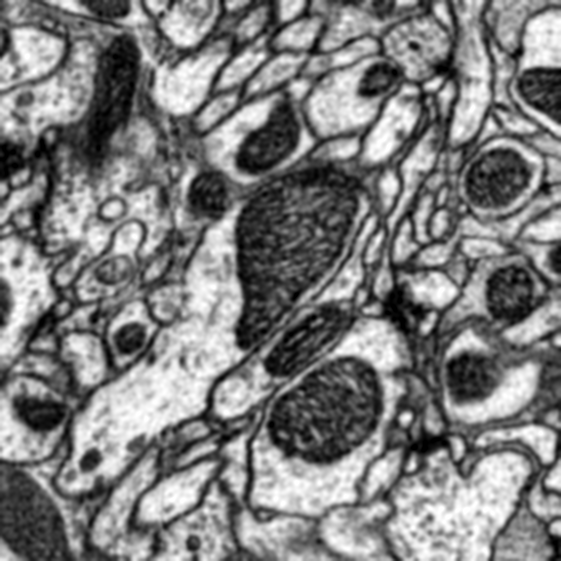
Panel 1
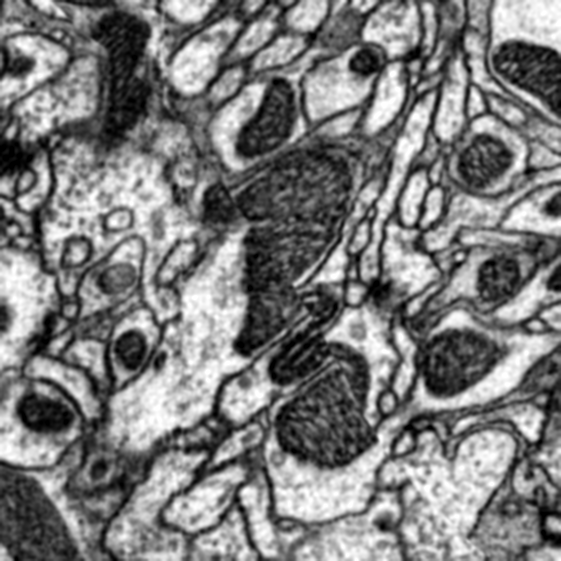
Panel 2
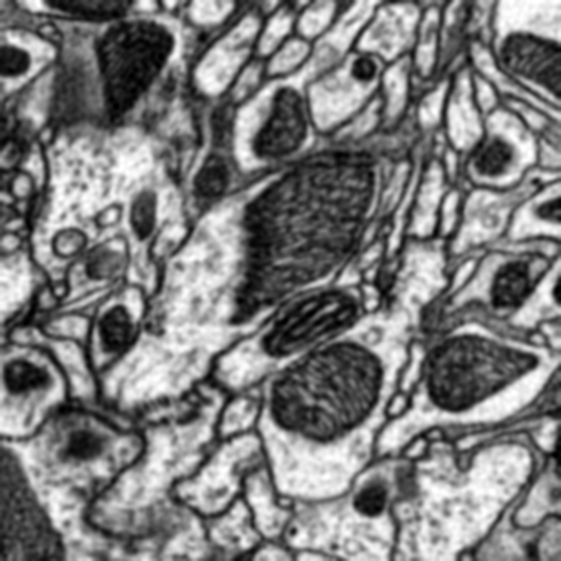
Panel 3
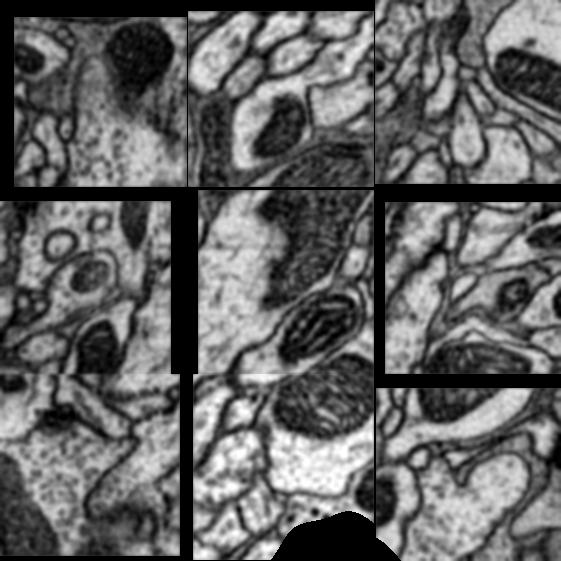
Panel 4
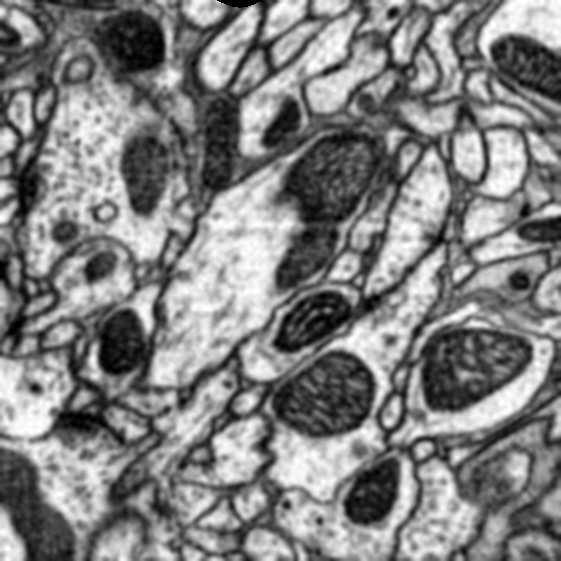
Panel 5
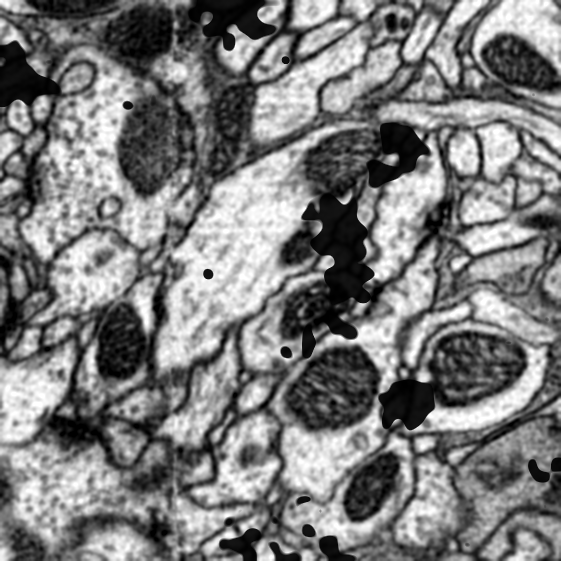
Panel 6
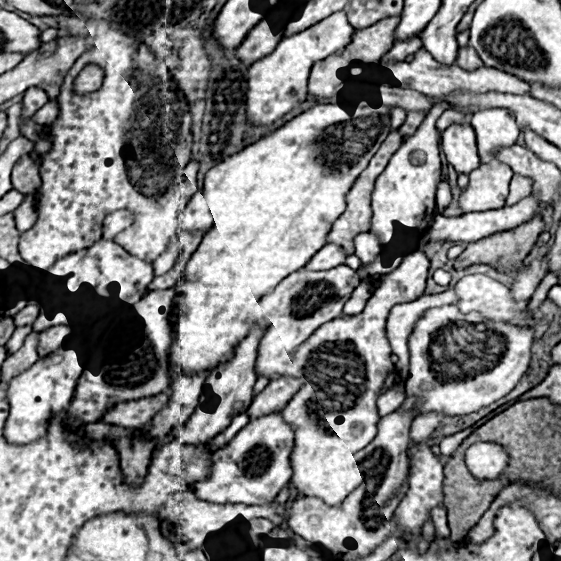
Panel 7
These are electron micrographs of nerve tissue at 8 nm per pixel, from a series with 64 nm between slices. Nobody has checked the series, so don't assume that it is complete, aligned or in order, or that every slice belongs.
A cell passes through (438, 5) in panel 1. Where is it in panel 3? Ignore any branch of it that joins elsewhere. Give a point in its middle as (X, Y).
(425, 54)

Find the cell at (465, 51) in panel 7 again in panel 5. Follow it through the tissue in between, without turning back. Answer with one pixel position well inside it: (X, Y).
(477, 86)

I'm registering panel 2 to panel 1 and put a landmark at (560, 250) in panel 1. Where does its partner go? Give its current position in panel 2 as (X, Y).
(550, 240)

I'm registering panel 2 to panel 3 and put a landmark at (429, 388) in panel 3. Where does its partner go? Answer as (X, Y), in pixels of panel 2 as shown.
(418, 379)

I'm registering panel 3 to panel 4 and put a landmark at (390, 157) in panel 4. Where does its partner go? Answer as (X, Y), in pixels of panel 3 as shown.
(396, 163)

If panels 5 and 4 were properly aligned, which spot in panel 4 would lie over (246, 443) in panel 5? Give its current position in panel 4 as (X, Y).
(251, 447)

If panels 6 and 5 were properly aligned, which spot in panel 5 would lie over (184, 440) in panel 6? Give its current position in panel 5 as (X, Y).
(185, 426)

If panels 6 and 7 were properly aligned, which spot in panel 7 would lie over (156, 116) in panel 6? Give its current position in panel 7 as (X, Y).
(150, 103)

